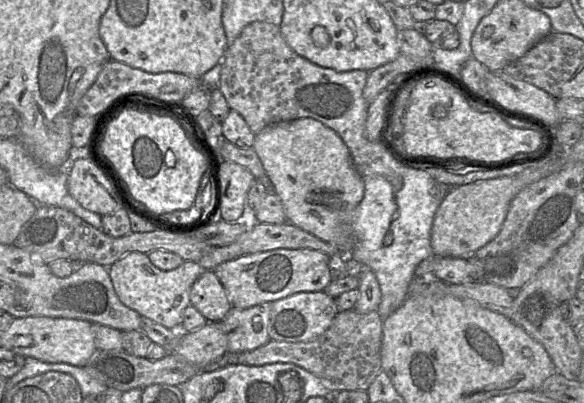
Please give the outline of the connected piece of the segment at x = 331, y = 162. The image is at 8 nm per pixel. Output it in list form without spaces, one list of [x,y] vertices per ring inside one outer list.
[[[300,118],[270,124],[255,135],[253,150],[281,199],[287,222],[335,246],[346,256],[353,249],[352,214],[364,196],[364,180],[356,170],[350,151],[340,136],[321,122]]]

